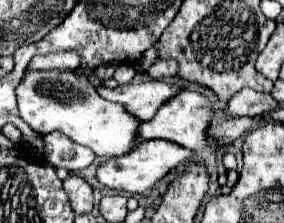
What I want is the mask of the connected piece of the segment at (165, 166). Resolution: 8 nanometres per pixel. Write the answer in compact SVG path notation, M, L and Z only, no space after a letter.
M145 140L133 154L127 154L125 158L109 158L105 164L97 168L97 180L111 188L111 190L123 190L129 194L143 194L151 190L163 176L167 176L177 166L187 164L193 158L193 150L187 150L175 142L169 140Z

